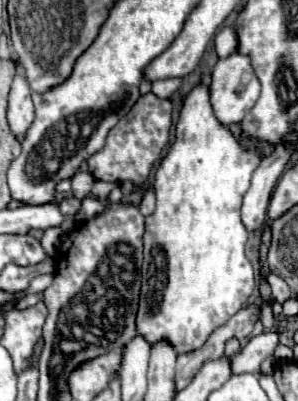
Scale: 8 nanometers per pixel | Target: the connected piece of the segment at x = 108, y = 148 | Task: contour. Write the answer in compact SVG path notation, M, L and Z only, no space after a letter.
M151 92L141 96L131 108L131 112L127 112L127 116L123 116L123 120L119 120L119 124L111 128L103 150L95 152L95 156L87 160L89 172L103 182L115 180L145 182L149 176L149 168L159 158L163 146L169 140L169 128L171 128L171 102L161 100Z

